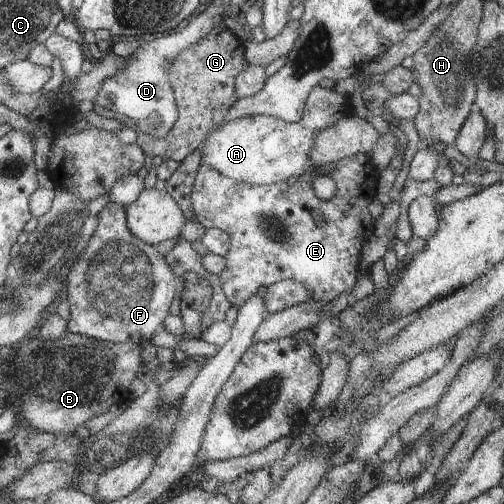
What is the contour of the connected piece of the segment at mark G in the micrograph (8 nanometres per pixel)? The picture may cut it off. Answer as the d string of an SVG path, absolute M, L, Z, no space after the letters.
M223 20L204 38L184 49L171 63L169 82L177 104L174 126L161 137L138 134L137 143L146 155L161 156L182 162L190 153L200 148L215 130L227 121L227 114L240 100L236 90L236 78L246 68L245 52L237 36L223 26Z

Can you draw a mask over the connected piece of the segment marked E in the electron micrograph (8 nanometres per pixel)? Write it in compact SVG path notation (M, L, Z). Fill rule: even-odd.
M355 154L351 157L343 158L339 160L335 166L335 170L329 175L334 177L337 184L335 195L328 201L320 199L315 194L314 182L305 182L301 180L288 180L283 183L274 183L271 185L252 185L250 183L240 182L236 179L228 178L226 175L217 171L214 167L207 164L201 164L199 166L199 172L195 178L195 184L192 192L192 208L195 210L195 220L198 221L205 228L217 228L218 230L228 233L231 238L231 247L226 257L226 268L219 274L221 281L223 282L225 293L231 301L231 306L237 309L246 304L246 301L258 292L262 292L268 285L272 285L282 280L293 280L302 283L308 292L311 292L311 298L315 301L321 301L323 304L338 298L344 290L349 290L356 280L358 280L358 262L360 262L360 248L366 240L366 234L372 232L374 228L374 218L370 216L368 212L368 206L376 194L376 174L372 170L372 162L367 154ZM318 209L325 218L325 223L321 227L313 219L312 211Z

